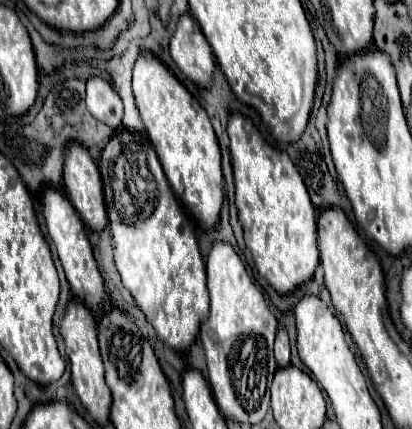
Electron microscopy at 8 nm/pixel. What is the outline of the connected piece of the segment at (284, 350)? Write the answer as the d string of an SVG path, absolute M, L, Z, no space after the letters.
M279 328L279 330L277 330L277 338L275 338L275 358L277 358L279 368L289 366L289 362L291 362L289 336L287 336L287 330L285 330L285 328Z

